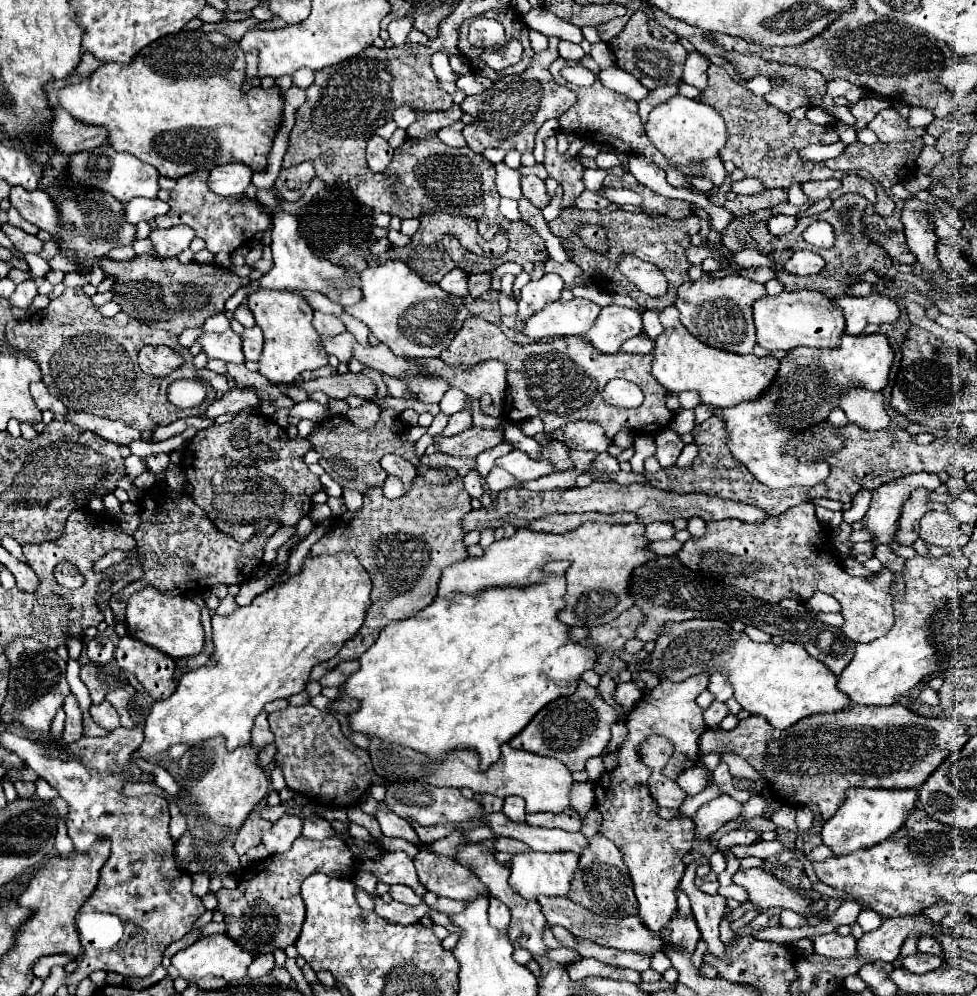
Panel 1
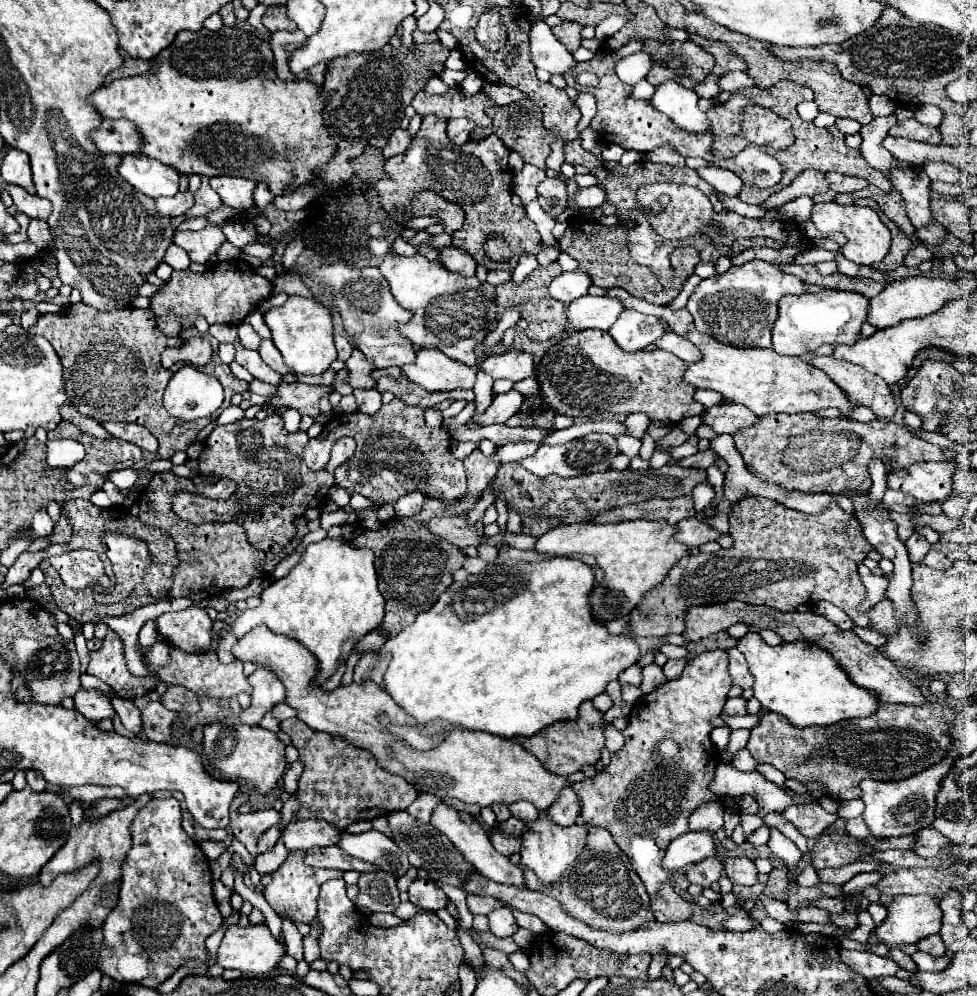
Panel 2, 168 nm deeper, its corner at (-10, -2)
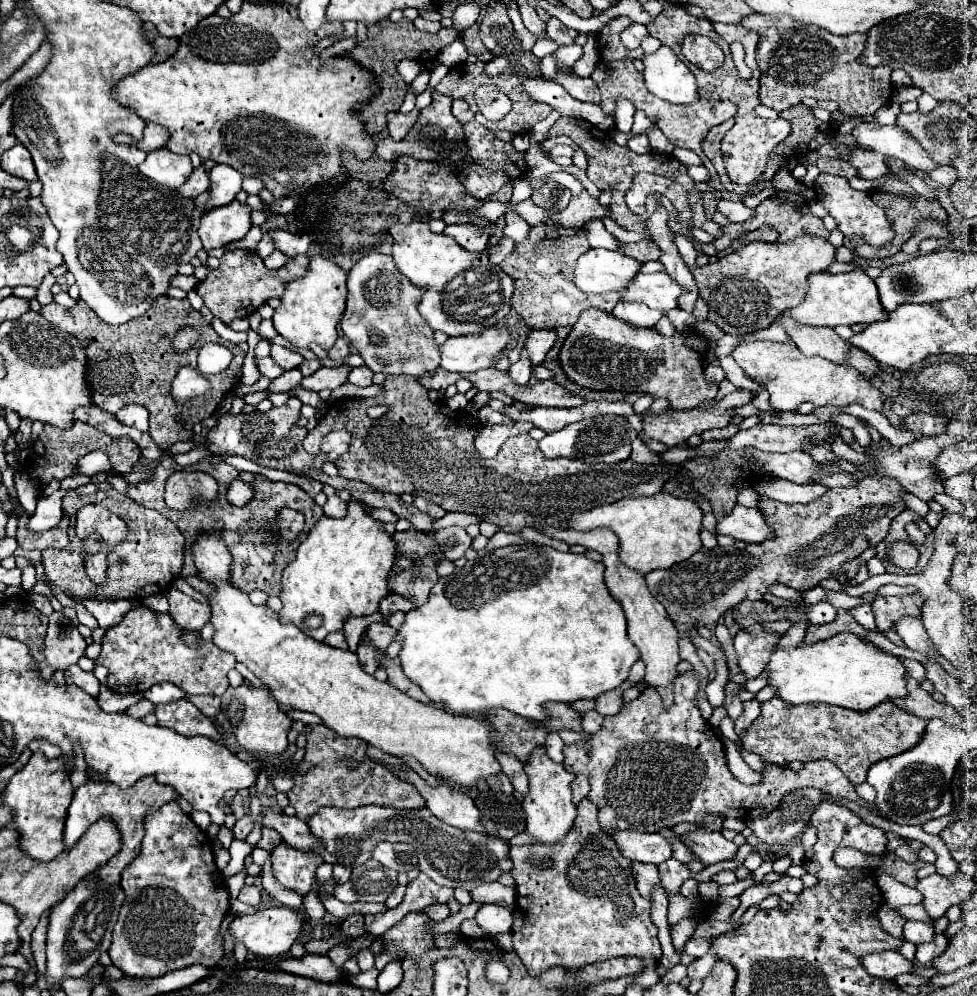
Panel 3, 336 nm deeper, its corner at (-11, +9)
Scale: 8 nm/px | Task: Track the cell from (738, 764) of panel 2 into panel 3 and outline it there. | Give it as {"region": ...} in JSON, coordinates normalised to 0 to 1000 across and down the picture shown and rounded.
{"region":[[[774,701],[762,705],[762,715],[759,715],[759,719],[751,725],[751,727],[753,727],[753,729],[751,729],[753,737],[759,737],[776,719],[778,719],[778,705],[776,705]]]}

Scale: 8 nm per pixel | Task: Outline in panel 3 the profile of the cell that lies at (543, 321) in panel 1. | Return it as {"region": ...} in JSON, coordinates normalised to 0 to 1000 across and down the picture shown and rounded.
{"region":[[[682,273],[655,275],[641,289],[637,301],[659,301],[665,309],[682,313],[682,311],[688,311],[694,307],[694,297],[700,293],[702,293],[702,289],[698,289]]]}

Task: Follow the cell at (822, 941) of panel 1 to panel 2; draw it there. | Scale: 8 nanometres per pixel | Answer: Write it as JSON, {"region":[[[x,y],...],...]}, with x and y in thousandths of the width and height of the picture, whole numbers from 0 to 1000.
{"region":[[[861,953],[859,955],[861,965],[867,967],[875,977],[883,979],[885,983],[898,983],[902,979],[916,979],[916,975],[920,973],[920,969],[912,963],[900,961],[892,955],[869,955],[869,953]]]}

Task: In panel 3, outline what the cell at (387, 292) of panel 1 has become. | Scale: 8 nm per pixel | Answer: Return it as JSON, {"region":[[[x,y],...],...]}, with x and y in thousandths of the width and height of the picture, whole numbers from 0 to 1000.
{"region":[[[438,223],[403,225],[399,235],[403,239],[401,259],[405,267],[422,285],[434,289],[430,315],[444,333],[450,331],[459,337],[487,335],[520,319],[526,281],[512,267],[502,265],[499,255],[479,253],[463,237],[440,233]]]}

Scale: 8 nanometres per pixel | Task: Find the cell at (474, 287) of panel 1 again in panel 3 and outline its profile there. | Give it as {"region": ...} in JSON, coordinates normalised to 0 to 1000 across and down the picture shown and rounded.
{"region":[[[516,237],[512,243],[508,243],[506,247],[502,247],[502,251],[499,251],[502,263],[504,265],[512,265],[518,257],[524,255],[524,251],[526,251],[526,241],[520,239],[520,237]]]}

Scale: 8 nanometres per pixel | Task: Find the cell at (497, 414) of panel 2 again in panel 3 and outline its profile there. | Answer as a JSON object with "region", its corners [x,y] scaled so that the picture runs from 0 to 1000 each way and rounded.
{"region":[[[536,349],[532,353],[532,361],[528,365],[524,365],[520,373],[528,386],[540,386],[542,376],[545,376],[545,363],[542,363],[542,357]]]}

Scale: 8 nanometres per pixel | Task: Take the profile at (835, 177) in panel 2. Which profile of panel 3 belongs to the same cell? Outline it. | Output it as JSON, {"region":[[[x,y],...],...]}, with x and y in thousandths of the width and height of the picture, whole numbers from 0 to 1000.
{"region":[[[874,151],[870,155],[870,163],[872,167],[878,169],[880,177],[882,179],[888,179],[888,181],[895,181],[895,179],[901,179],[905,175],[911,173],[911,165],[907,161],[907,157],[899,155],[899,153],[884,153],[884,151]]]}

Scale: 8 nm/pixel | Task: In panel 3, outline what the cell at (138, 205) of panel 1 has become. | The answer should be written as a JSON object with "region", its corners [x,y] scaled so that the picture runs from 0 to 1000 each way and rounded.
{"region":[[[207,165],[203,171],[197,173],[197,177],[192,179],[192,183],[182,189],[182,193],[184,193],[186,197],[190,197],[190,199],[199,199],[199,197],[203,197],[203,195],[209,195],[209,193],[213,191],[213,187],[215,187],[213,173],[211,173],[211,169],[209,169],[209,165]]]}

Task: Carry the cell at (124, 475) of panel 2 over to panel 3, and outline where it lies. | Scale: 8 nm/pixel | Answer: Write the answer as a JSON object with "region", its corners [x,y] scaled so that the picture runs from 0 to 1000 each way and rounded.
{"region":[[[106,454],[88,456],[78,466],[78,474],[84,478],[92,478],[98,474],[108,474],[108,472],[113,472],[113,462],[111,462],[111,458],[106,458]]]}

